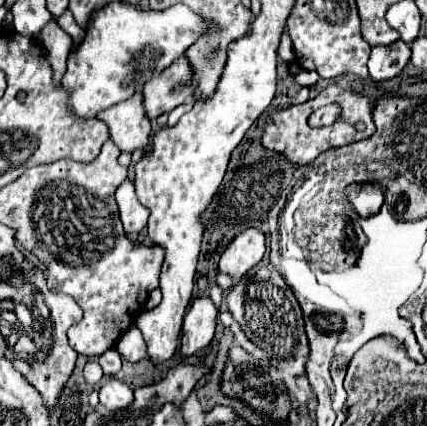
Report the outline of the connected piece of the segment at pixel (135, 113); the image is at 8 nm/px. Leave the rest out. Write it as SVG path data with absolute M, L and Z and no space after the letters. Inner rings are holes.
M138 88L130 98L102 110L96 118L106 122L110 128L110 138L122 152L132 152L136 148L146 150L150 138L150 120L142 104L142 90Z

